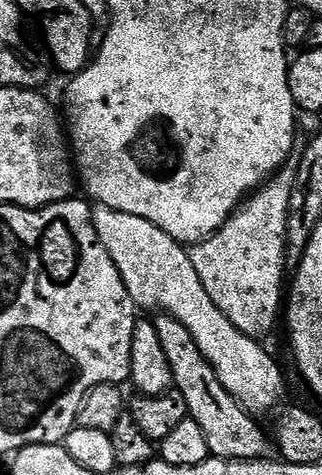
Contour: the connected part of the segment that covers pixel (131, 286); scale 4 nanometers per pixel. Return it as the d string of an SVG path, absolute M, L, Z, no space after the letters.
M99 207L93 212L93 223L101 243L105 243L105 251L117 263L117 271L121 271L121 279L135 306L140 310L159 309L155 311L184 325L197 347L201 347L201 355L205 355L217 379L221 379L221 387L233 395L242 409L252 415L274 414L284 404L283 396L287 393L282 367L259 346L262 344L256 338L237 331L213 299L209 299L201 275L193 268L190 252L165 235L161 227L153 227L149 219L137 215Z

